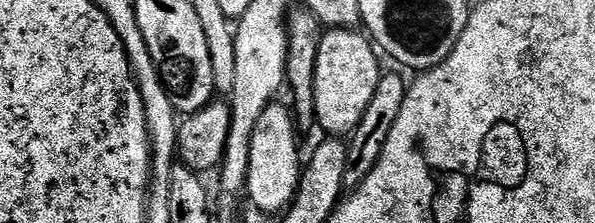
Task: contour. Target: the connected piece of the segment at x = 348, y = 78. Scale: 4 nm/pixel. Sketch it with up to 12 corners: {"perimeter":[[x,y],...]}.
{"perimeter":[[355,29],[314,52],[315,118],[357,130],[377,93],[380,56]]}

